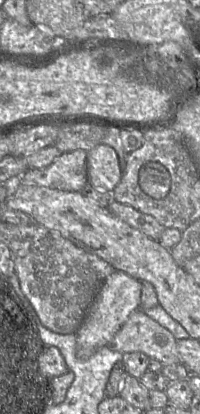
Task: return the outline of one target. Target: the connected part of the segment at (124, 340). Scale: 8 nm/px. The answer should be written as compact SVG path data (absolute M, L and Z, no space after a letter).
M138 309L129 316L107 347L122 354L140 352L165 366L180 364L176 343L169 330Z

